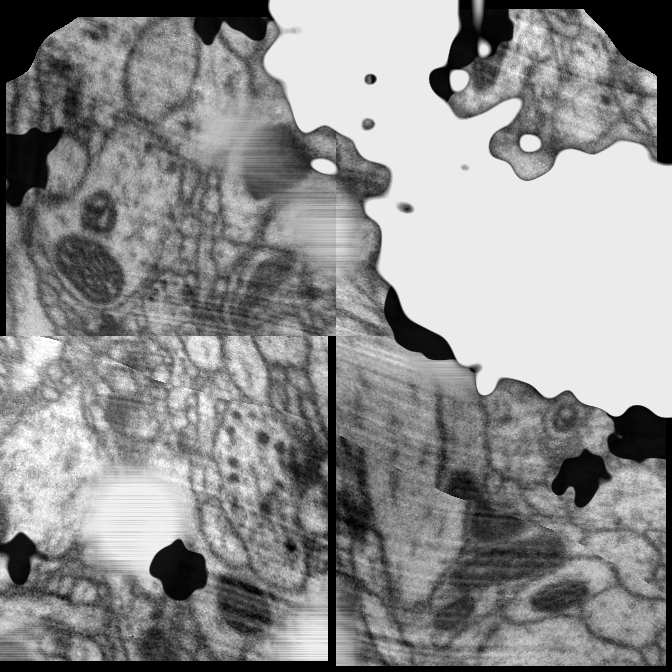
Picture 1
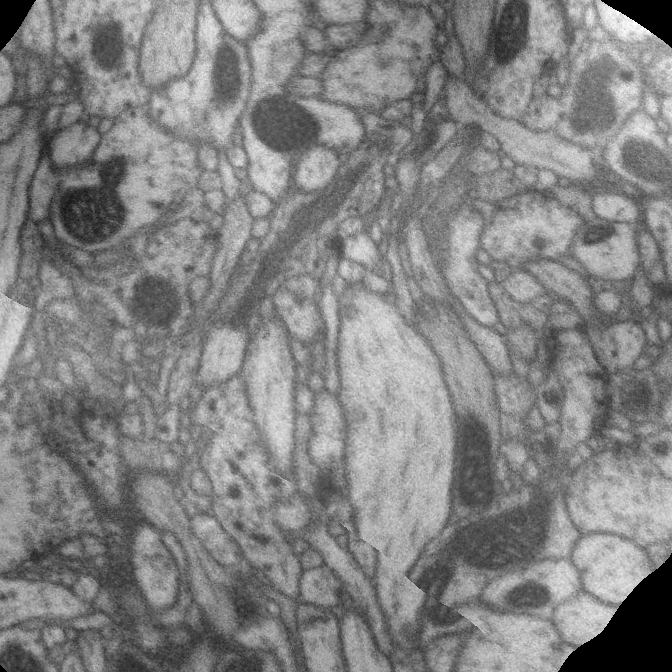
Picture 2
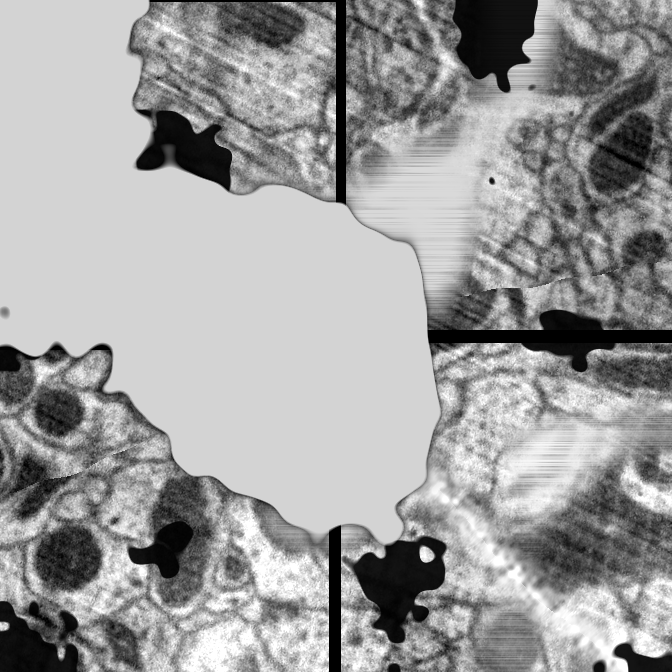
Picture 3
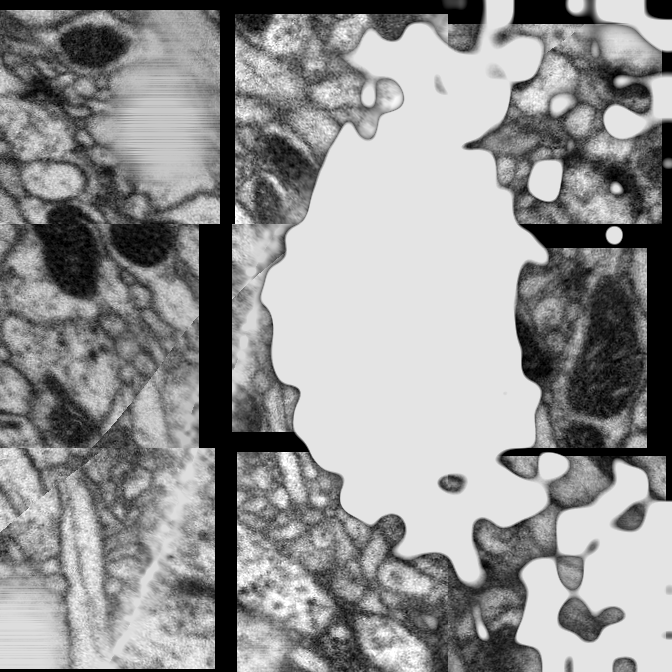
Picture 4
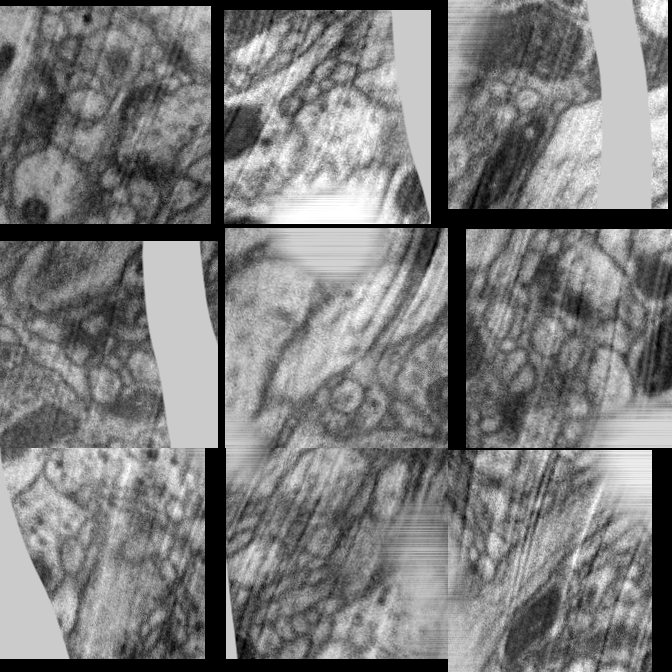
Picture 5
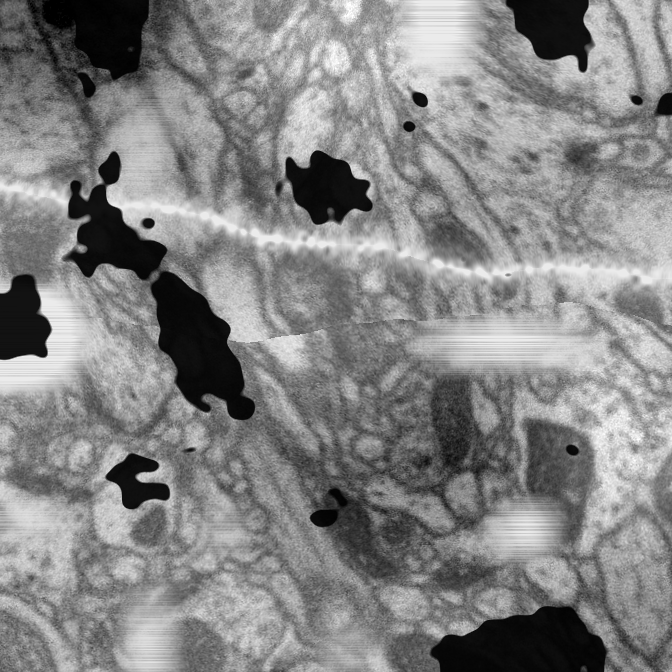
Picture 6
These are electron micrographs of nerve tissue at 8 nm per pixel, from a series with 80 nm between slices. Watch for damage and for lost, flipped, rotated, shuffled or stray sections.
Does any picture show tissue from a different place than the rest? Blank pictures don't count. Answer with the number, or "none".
3

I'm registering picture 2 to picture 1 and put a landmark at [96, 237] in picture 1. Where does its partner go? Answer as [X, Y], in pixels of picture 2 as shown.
[104, 182]

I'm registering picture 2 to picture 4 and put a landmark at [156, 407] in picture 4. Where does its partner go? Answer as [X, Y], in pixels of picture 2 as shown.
[142, 245]

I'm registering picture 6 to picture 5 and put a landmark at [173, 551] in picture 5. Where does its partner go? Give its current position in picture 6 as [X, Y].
[649, 162]

